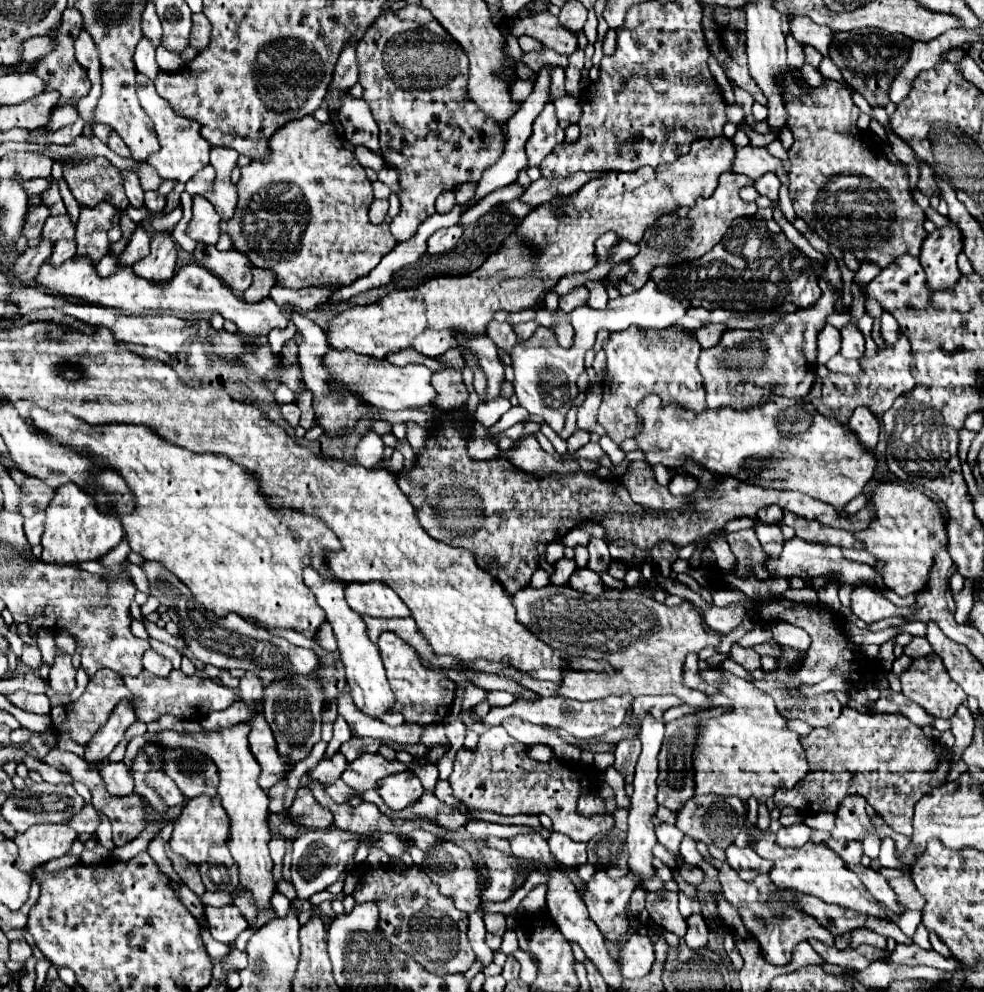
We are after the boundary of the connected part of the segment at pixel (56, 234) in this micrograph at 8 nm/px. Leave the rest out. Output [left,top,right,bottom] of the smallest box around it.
[43,215,75,241]

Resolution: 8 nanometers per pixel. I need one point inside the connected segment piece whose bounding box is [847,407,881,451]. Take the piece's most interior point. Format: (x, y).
(863, 423)

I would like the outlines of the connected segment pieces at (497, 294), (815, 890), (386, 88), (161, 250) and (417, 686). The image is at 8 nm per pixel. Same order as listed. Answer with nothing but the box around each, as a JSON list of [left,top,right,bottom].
[[327,137,735,361],[751,831,889,921],[357,5,505,241],[133,231,177,281],[377,631,457,727]]

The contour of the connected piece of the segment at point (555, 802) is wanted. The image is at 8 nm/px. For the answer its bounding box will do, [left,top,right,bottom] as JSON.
[448,725,615,841]

